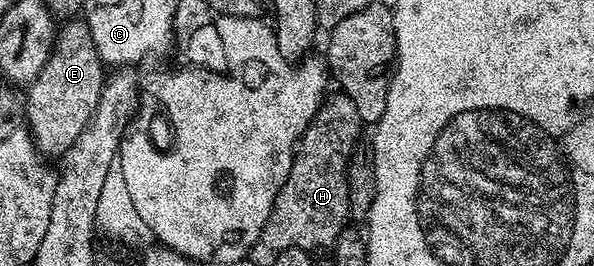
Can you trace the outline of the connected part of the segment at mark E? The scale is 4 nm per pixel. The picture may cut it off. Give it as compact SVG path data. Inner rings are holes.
M77 17L62 22L53 37L53 48L47 57L47 65L28 84L25 100L27 130L42 156L61 157L75 145L79 133L87 129L99 105L106 78L106 68L96 51L88 25Z

